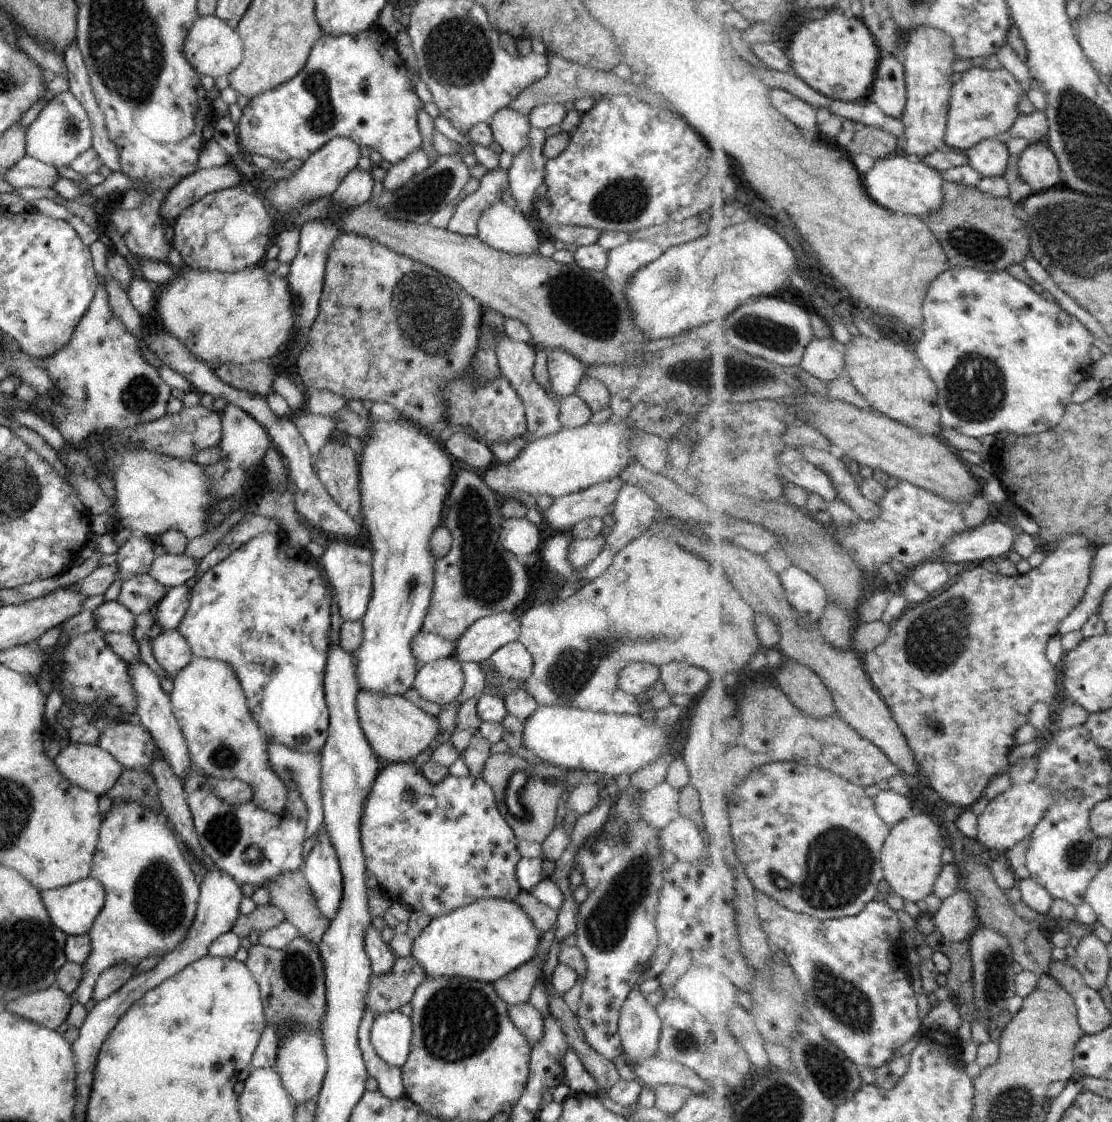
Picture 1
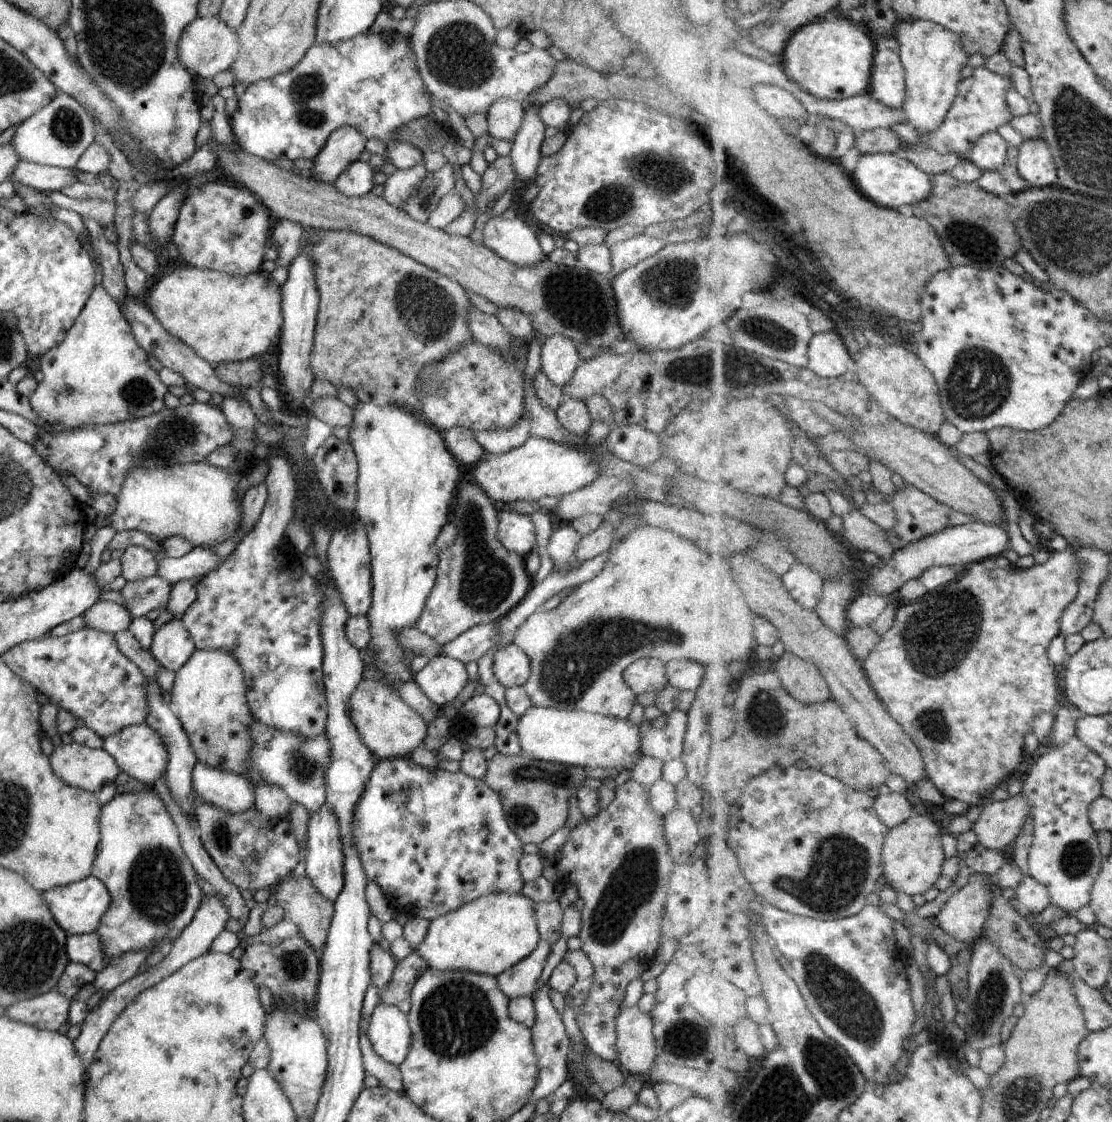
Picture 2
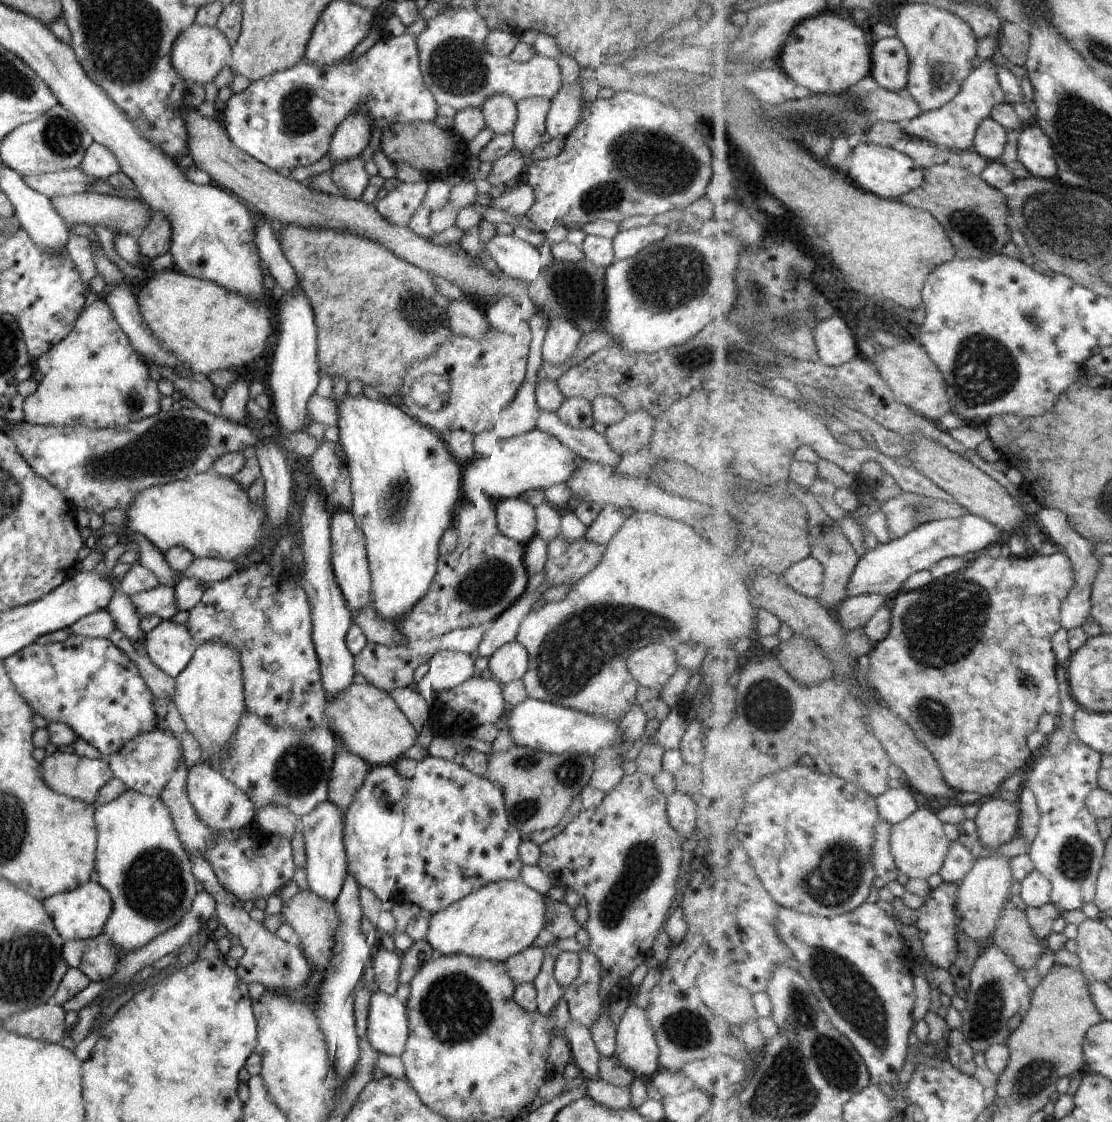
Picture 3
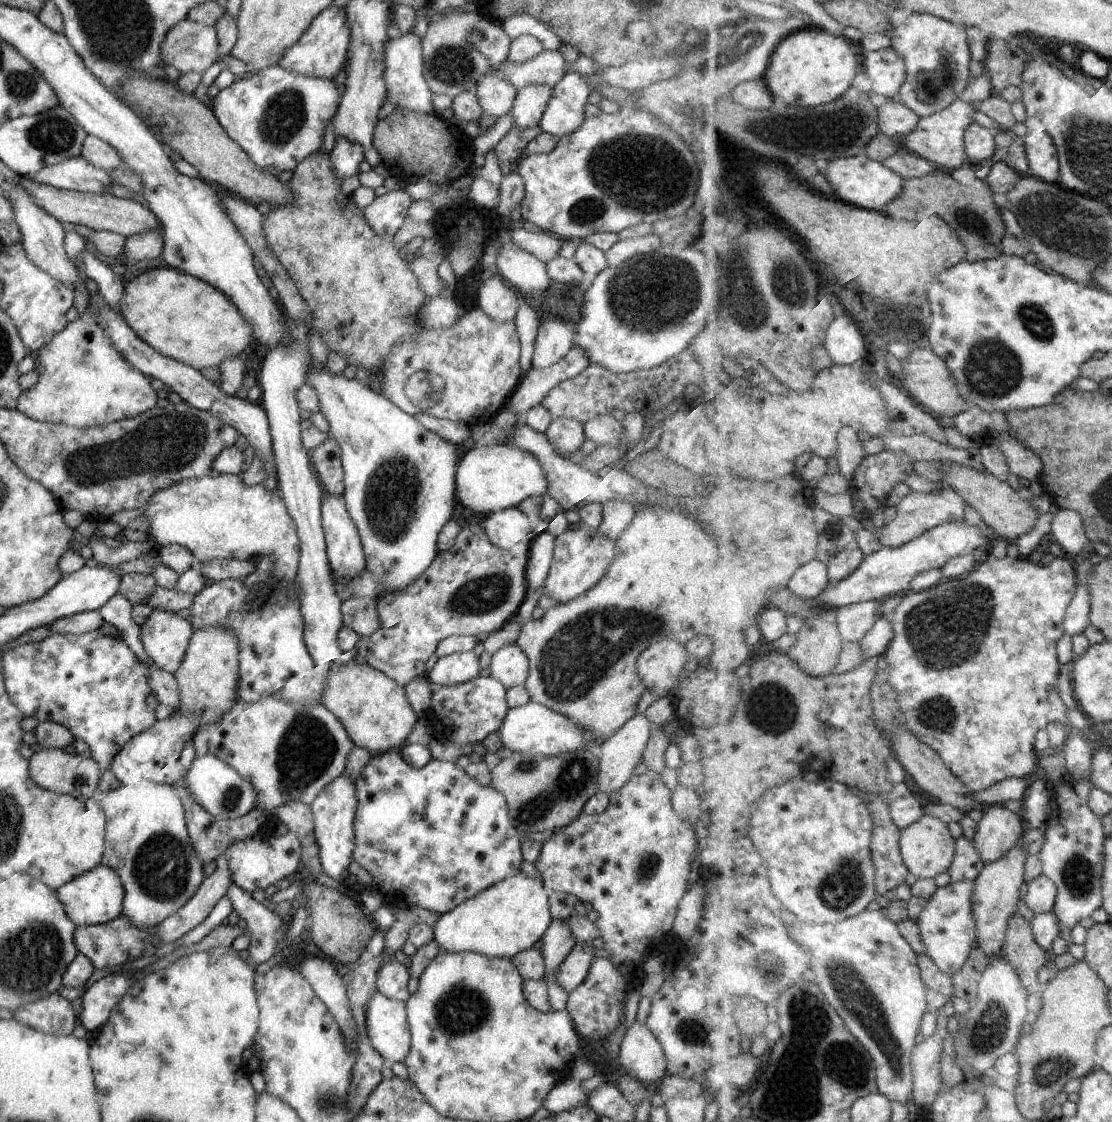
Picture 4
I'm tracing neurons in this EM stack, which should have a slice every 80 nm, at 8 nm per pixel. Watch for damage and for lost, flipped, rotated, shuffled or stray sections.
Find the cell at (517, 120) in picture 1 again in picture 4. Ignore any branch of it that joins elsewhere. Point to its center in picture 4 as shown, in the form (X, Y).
(496, 96)

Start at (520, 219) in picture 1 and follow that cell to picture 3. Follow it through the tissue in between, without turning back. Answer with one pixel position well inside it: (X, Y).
(515, 258)

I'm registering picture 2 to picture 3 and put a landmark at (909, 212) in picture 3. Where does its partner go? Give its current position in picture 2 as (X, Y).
(907, 220)

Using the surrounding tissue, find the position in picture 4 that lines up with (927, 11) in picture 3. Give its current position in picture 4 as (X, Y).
(918, 24)

